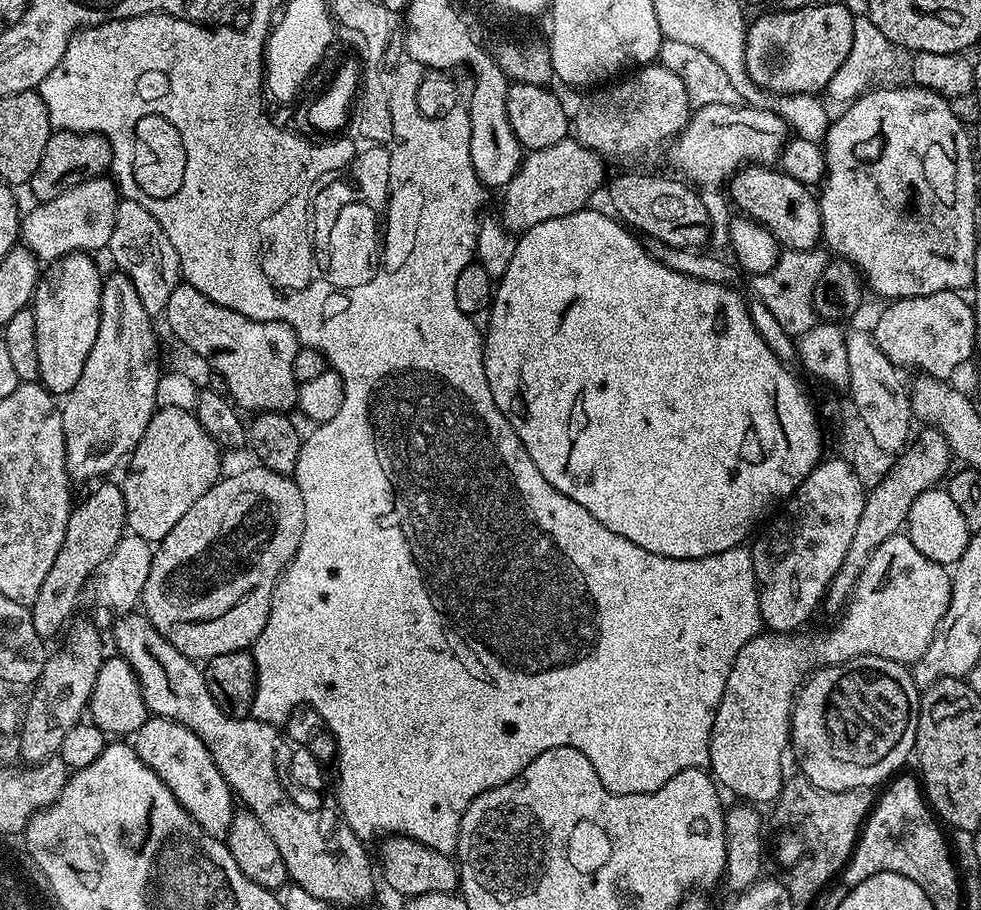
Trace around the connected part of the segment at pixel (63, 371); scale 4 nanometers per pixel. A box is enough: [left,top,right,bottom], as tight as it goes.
[31,251,102,398]

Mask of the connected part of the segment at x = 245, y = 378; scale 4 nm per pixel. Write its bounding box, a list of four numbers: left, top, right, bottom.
[162,282,302,414]

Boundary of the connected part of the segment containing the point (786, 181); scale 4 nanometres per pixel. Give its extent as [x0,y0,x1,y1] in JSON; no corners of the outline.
[726,166,821,251]

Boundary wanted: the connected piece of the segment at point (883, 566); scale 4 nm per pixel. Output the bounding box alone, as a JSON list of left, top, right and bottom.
[708,534,952,805]

